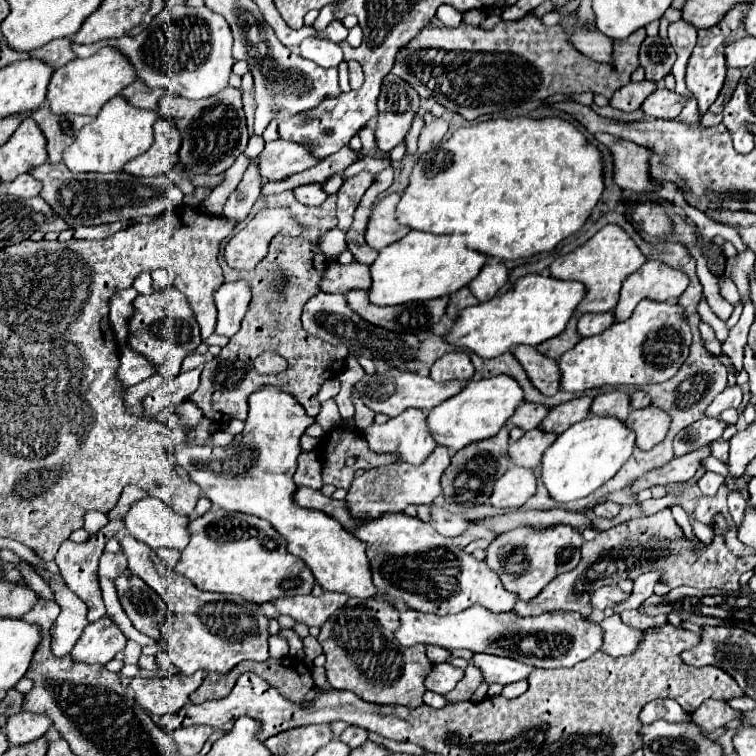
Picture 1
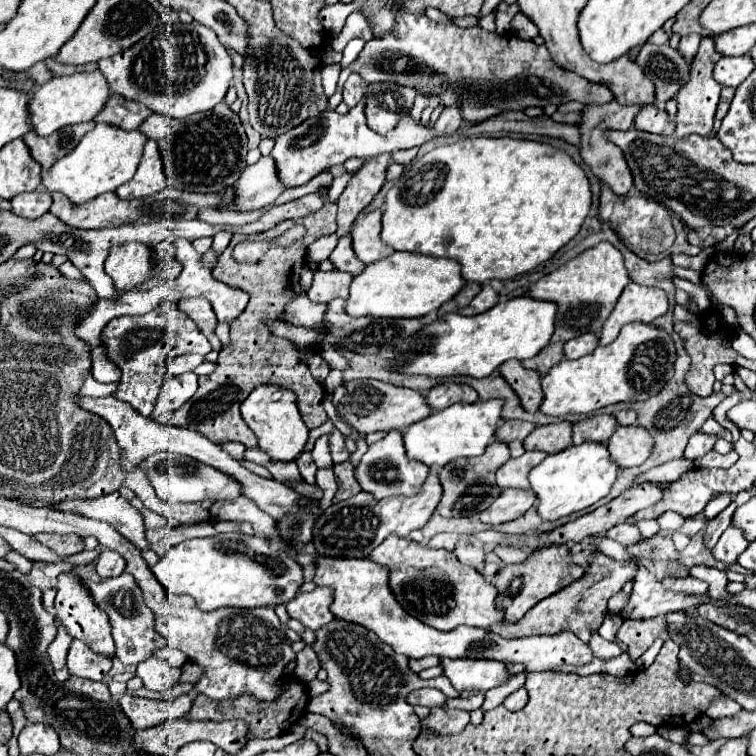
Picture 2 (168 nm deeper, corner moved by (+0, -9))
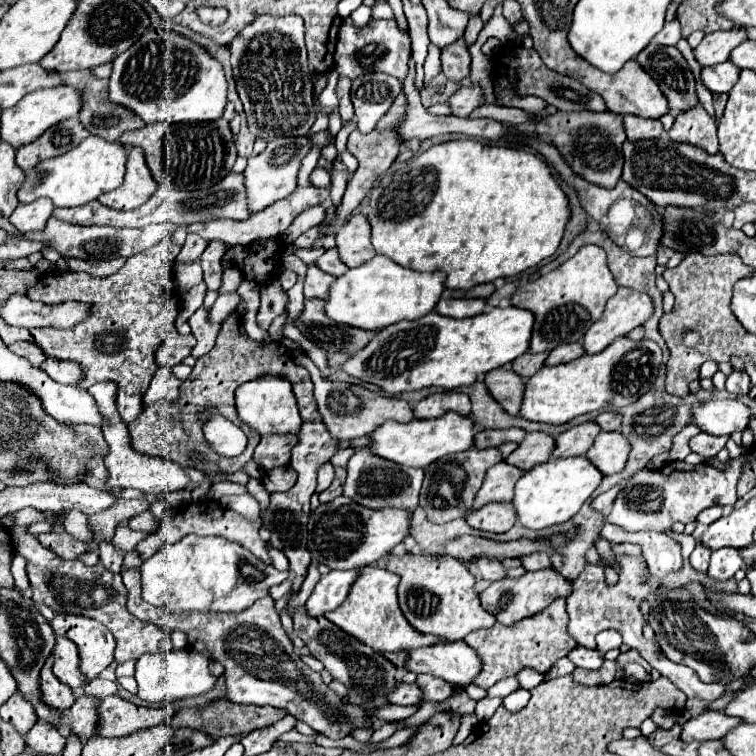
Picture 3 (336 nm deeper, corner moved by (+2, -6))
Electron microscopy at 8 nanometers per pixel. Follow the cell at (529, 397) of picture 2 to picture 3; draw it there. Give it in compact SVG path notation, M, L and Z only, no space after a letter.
M505 366L501 370L491 370L485 376L485 386L507 414L519 414L523 398L523 380L517 378L517 374L513 374Z

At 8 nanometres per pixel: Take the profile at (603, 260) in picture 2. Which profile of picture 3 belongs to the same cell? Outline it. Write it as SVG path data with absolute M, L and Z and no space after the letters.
M583 246L573 258L563 262L549 274L543 274L535 282L519 286L511 296L511 306L533 312L535 324L529 340L529 352L547 352L561 344L581 342L585 330L597 322L605 310L607 300L617 292L617 284L609 274L605 252L599 246Z

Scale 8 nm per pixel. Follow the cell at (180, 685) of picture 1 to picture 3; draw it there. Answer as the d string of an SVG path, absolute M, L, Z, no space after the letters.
M107 696L97 704L97 736L101 738L121 738L137 730L145 730L167 722L171 708L143 708L135 706L119 696Z

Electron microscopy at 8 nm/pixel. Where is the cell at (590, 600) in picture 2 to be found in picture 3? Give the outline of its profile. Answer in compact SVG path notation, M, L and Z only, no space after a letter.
M557 598L557 602L551 602L545 612L537 614L537 618L527 618L525 622L519 622L517 626L501 626L499 622L489 630L477 630L465 636L465 642L477 652L481 660L481 672L473 678L473 684L479 688L491 688L497 680L515 676L523 668L531 668L539 674L545 674L559 658L567 656L575 644L573 638L567 634L567 612L565 612L565 600Z

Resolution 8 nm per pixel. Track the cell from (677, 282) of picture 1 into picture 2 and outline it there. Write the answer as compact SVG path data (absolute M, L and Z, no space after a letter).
M631 281L623 289L613 313L605 321L601 335L599 335L599 343L607 345L607 343L615 341L621 327L627 323L631 323L631 321L651 323L659 315L665 315L667 309L669 309L669 301L667 301L667 293L663 289L645 287L645 285Z

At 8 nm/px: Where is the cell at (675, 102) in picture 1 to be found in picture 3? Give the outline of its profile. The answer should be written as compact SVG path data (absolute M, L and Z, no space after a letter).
M627 114L627 116L623 116L623 124L625 124L625 134L627 134L629 142L659 138L663 134L663 126L659 120L645 120L645 118Z

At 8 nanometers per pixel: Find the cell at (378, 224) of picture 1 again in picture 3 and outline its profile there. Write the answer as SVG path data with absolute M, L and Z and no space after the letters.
M363 214L351 216L341 226L341 230L335 234L335 244L341 262L349 268L357 268L375 256L369 240L369 222L365 222Z

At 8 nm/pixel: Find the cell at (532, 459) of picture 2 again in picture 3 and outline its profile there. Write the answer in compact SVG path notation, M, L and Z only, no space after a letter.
M505 462L489 468L487 476L485 476L485 482L475 496L475 502L473 502L471 510L479 510L481 506L491 504L491 502L511 502L513 486L515 486L515 482L519 480L521 474L523 472L519 468L513 468Z

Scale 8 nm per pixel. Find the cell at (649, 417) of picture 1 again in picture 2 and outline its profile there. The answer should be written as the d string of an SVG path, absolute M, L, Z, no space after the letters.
M629 425L629 427L617 427L617 431L607 441L607 447L611 449L611 457L619 461L619 467L637 467L645 459L649 459L653 451L653 437L651 433L641 425Z

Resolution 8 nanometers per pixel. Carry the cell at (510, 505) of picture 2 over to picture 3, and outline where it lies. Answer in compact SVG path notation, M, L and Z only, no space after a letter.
M489 504L483 506L481 510L471 512L471 516L467 518L467 524L483 530L483 532L491 532L491 534L503 534L507 532L513 524L515 524L515 514L513 514L513 504Z

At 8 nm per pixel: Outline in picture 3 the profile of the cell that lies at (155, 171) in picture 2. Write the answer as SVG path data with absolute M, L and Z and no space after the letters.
M131 148L127 152L123 184L107 194L101 194L99 202L115 210L133 210L141 206L155 190L157 190L157 184L153 182L153 176L145 166L145 156L141 154L141 150Z

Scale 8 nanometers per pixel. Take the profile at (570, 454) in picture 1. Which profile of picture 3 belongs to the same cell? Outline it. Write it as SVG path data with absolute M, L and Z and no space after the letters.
M583 456L573 458L551 458L545 464L535 466L533 470L525 472L515 484L513 508L521 526L529 530L543 530L551 524L561 524L571 520L583 502L593 494L599 486L603 474Z

